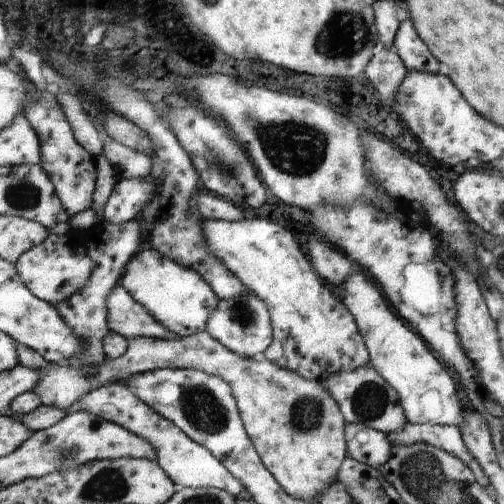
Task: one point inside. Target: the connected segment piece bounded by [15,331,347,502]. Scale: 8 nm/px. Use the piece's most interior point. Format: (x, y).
(296, 427)

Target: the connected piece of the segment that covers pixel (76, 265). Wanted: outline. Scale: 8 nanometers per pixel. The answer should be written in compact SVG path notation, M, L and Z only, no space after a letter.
M49 234L44 243L34 246L15 264L19 276L26 286L39 297L52 306L64 303L83 289L83 284L91 279L91 258L84 250L75 250L69 243L67 235L57 236Z

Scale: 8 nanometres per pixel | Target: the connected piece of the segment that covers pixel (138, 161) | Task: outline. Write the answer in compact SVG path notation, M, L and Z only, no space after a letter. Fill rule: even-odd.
M110 137L103 143L103 155L112 164L117 182L122 179L143 179L150 174L151 158L128 148Z

